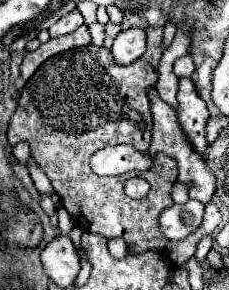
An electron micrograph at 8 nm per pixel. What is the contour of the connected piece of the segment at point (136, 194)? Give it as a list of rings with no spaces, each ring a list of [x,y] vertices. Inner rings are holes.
[[[131,178],[125,183],[124,191],[134,199],[140,199],[147,195],[150,185],[141,178]]]

